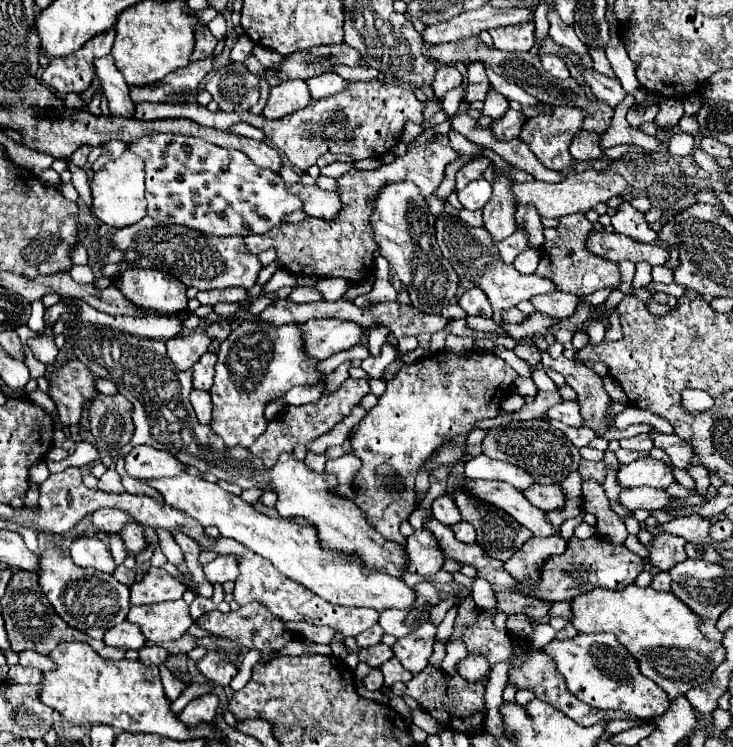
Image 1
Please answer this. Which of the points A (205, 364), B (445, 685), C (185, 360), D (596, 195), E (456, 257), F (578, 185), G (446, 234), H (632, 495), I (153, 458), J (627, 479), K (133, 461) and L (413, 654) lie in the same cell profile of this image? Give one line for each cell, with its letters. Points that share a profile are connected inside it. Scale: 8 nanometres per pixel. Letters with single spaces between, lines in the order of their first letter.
A
B
C
D F
E G
H
I K
J
L

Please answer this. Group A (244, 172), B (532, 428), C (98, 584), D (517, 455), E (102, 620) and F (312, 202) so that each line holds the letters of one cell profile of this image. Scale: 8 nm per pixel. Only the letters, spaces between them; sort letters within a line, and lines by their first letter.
A
B D
C E
F

